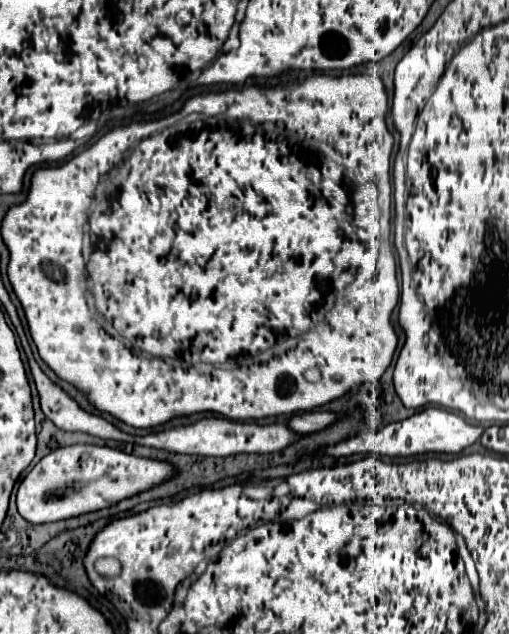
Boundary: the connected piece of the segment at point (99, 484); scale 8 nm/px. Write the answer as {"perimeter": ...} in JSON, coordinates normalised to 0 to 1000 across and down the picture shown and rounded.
{"perimeter":[[[145,700],[102,710],[47,751],[31,795],[43,817],[63,826],[110,823],[220,798],[255,779],[271,779],[271,773],[287,773],[287,767],[303,767],[303,760],[318,760],[318,754],[334,754],[334,735],[318,735],[318,729],[295,729],[212,703]]]}

